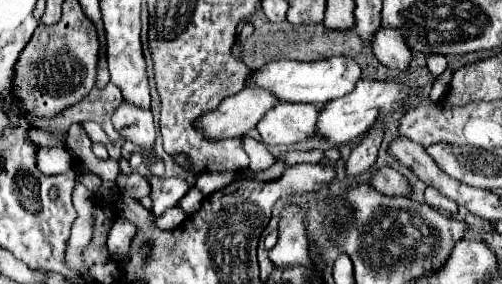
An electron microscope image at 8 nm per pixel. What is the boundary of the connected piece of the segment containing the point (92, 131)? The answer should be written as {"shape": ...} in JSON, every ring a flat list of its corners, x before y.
{"shape":[[85,121,82,123,82,125,93,144,102,143,104,145,107,145,109,143,107,135,97,123,93,121]]}

